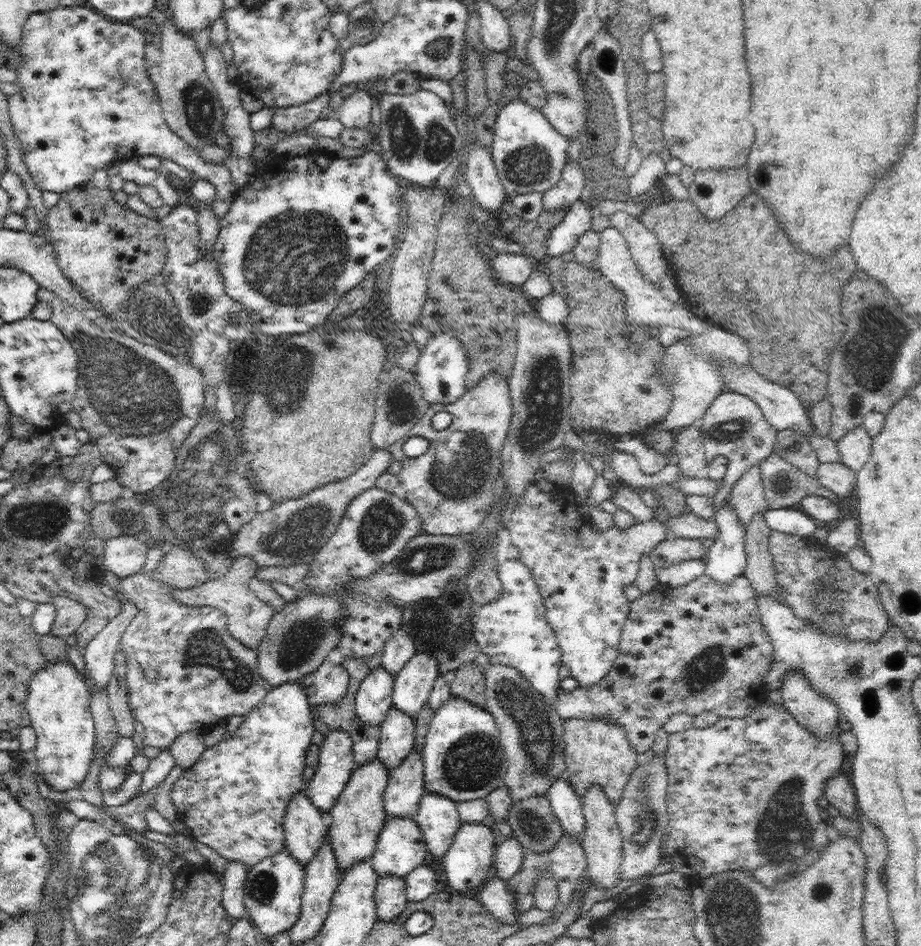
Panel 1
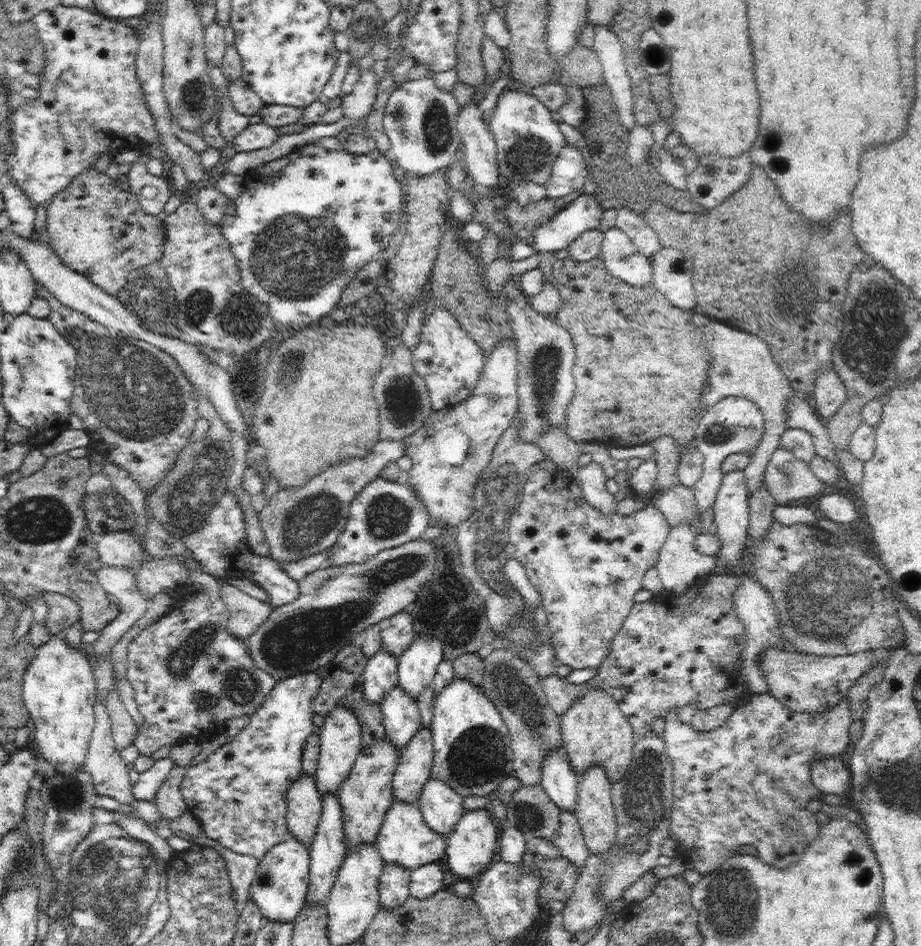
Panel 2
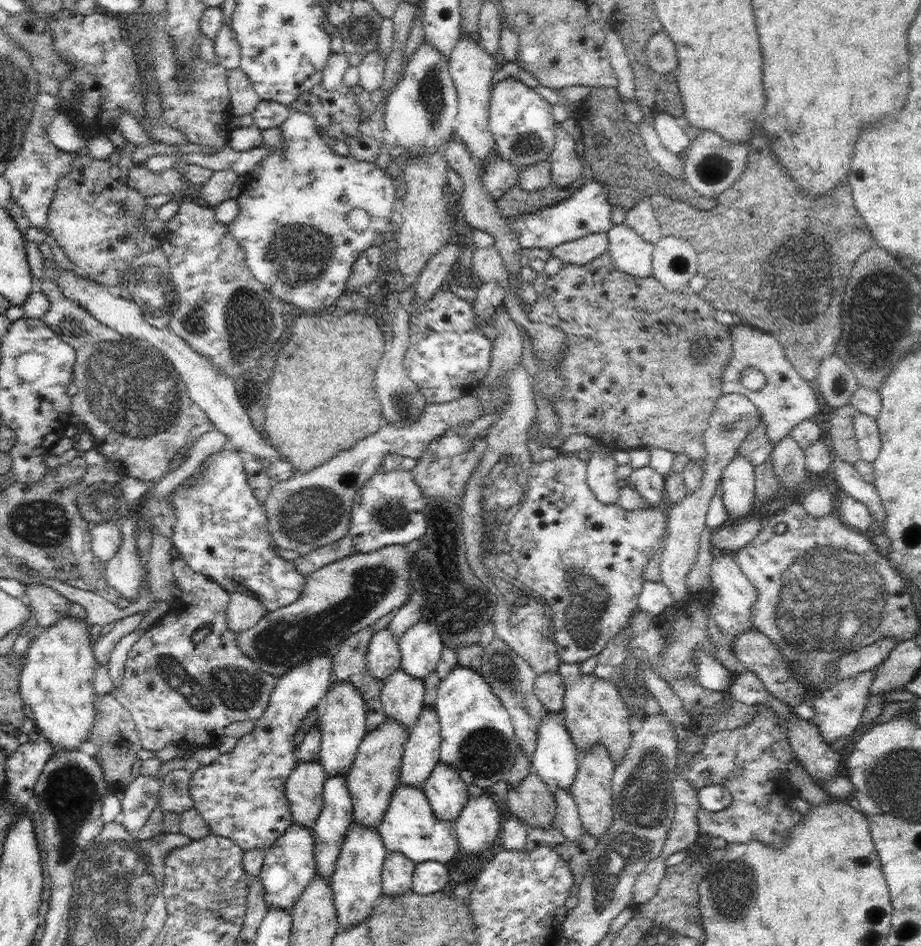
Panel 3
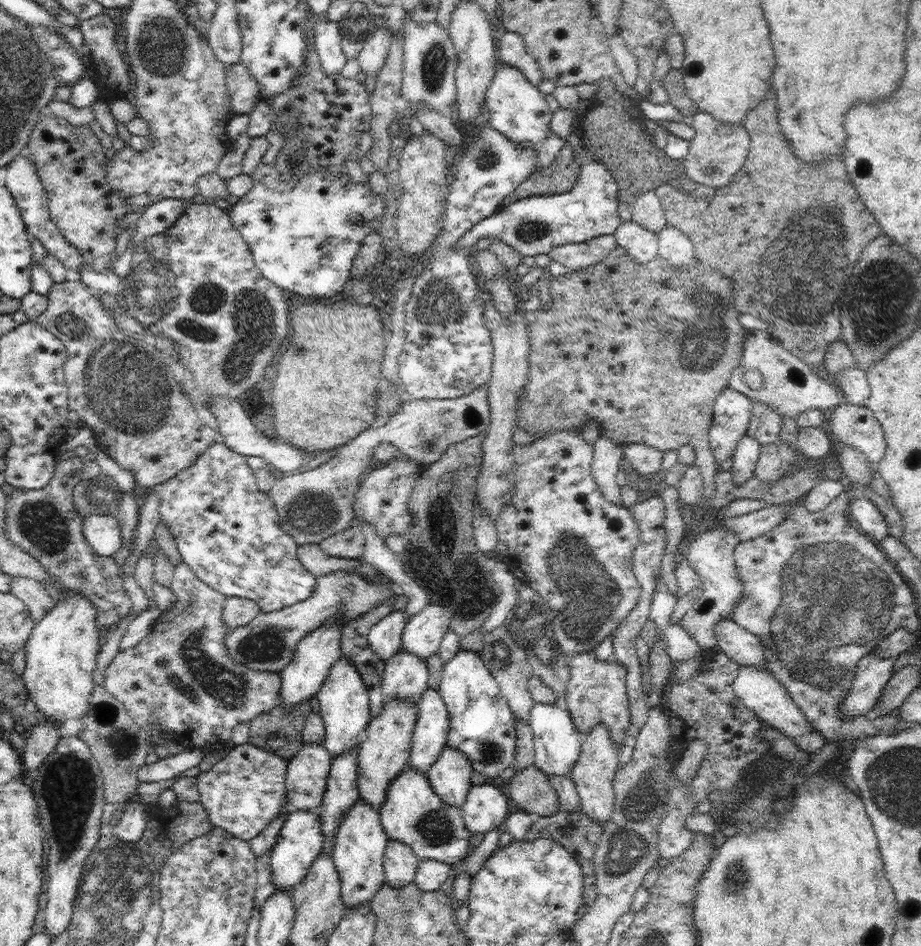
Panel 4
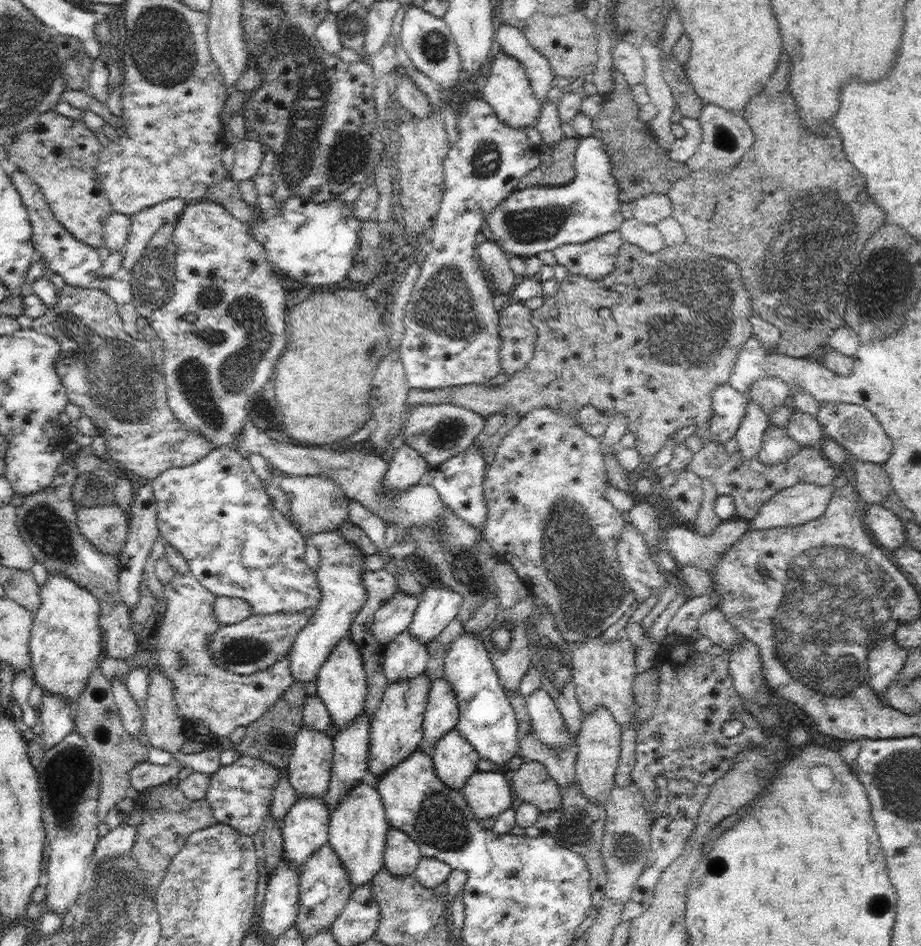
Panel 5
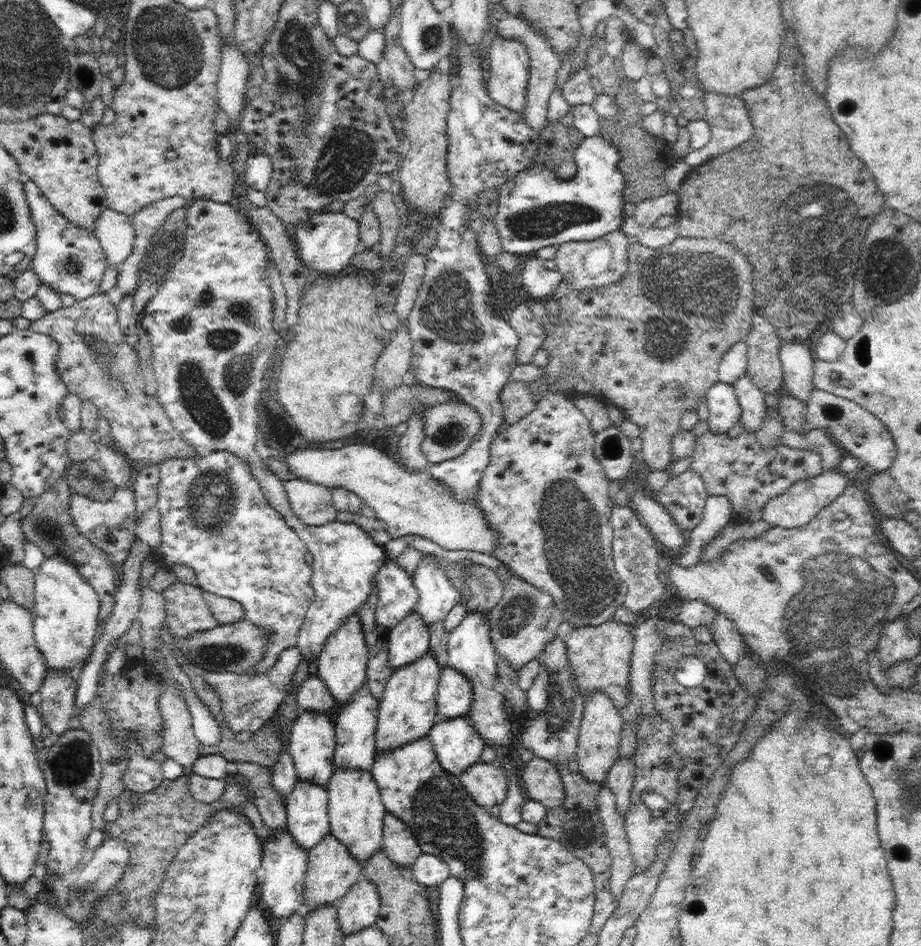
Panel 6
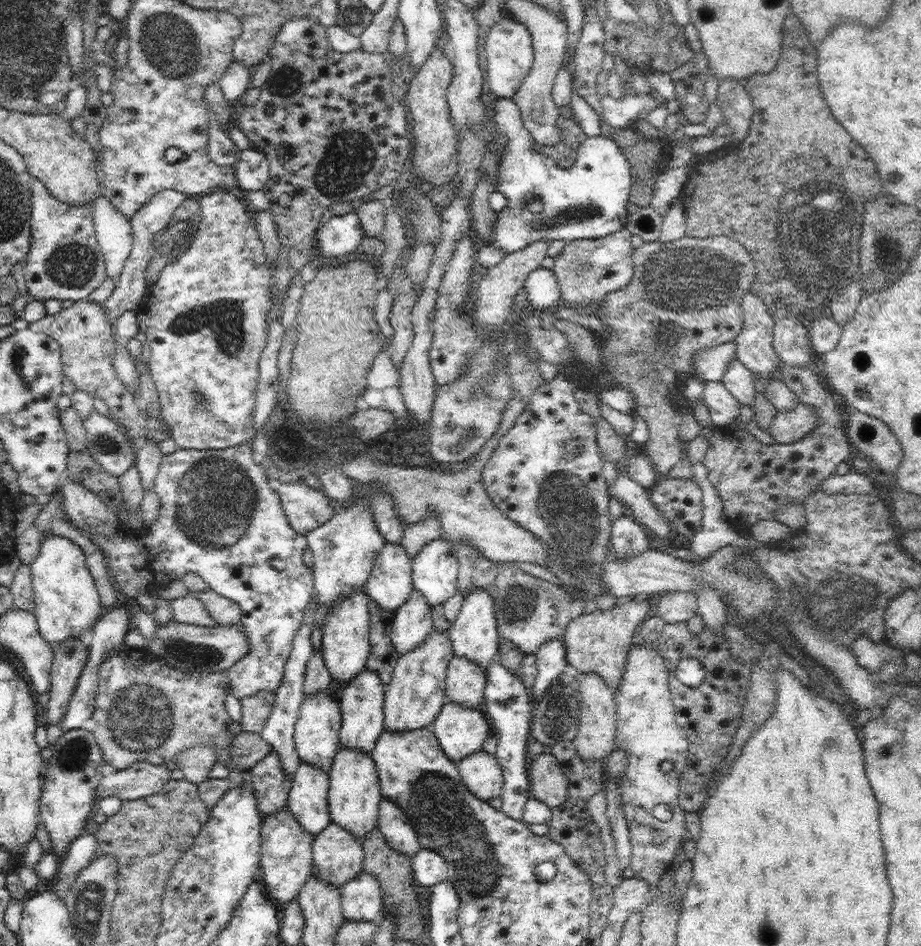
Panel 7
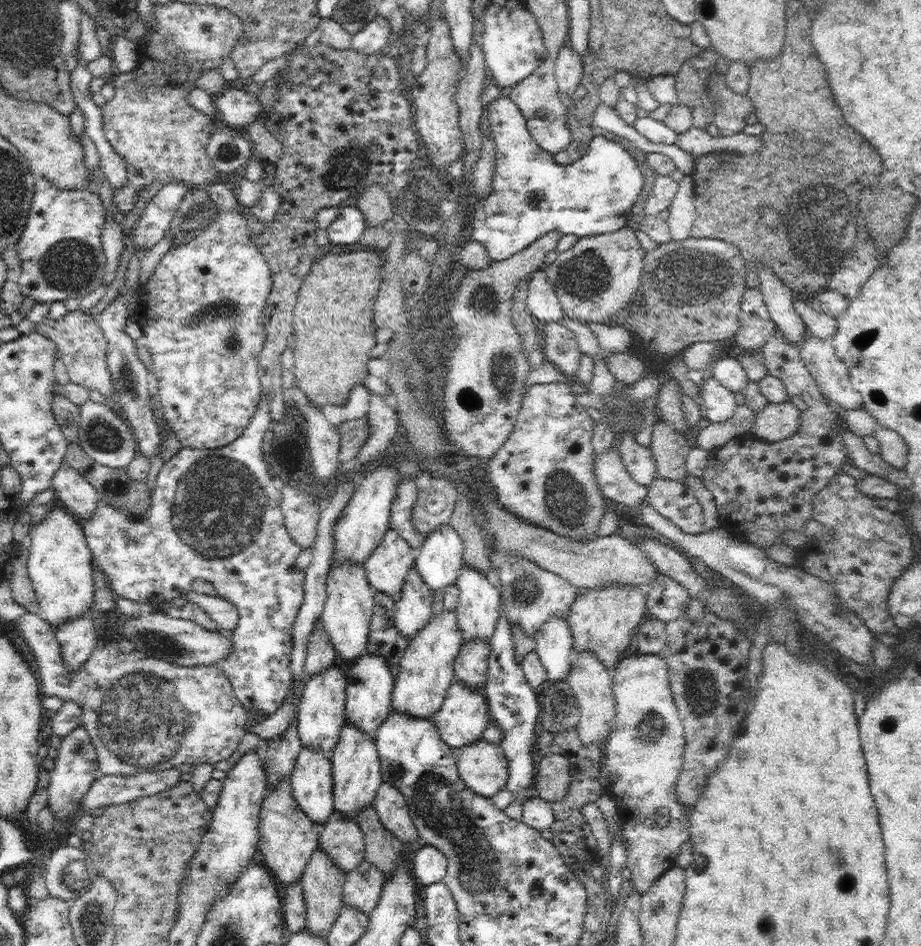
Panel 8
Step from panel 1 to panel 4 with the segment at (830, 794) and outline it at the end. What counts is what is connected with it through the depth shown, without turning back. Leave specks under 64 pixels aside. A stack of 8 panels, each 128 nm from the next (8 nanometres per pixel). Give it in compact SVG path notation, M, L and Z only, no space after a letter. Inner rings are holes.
M740 665L738 676L734 679L733 692L749 712L762 720L762 724L768 724L790 736L807 754L818 752L818 749L821 750L826 743L827 739L822 734L817 734L810 720L806 720L806 714L794 705L786 688L778 682L767 666Z

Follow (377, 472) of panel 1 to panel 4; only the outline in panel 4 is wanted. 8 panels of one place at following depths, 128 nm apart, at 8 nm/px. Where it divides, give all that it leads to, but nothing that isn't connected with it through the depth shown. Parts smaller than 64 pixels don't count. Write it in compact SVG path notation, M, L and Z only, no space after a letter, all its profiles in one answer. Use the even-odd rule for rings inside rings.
M486 383L455 399L415 399L404 402L402 408L381 427L366 429L327 462L318 467L293 474L283 474L275 480L269 495L278 511L282 530L294 537L298 546L320 544L322 539L342 532L353 525L354 496L360 488L358 477L375 466L374 449L380 443L392 443L406 457L423 467L436 462L449 446L486 431L490 422Z

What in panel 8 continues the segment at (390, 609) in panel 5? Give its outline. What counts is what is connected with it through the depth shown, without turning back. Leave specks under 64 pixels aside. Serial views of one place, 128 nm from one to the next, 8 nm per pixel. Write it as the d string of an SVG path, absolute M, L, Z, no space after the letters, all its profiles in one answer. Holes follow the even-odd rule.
M388 529L364 565L372 589L393 598L399 597L416 553L416 548L412 548L398 531Z

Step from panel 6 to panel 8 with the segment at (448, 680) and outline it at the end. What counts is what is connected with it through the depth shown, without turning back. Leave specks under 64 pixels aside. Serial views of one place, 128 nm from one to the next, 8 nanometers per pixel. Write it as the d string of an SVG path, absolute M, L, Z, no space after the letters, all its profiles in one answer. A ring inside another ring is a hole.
M480 637L464 642L454 660L454 676L466 686L482 691L488 676L491 644Z

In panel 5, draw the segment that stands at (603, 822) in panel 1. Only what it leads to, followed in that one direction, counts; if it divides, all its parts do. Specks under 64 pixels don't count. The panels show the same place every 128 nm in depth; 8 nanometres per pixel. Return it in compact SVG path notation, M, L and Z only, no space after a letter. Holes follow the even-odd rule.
M600 706L581 718L581 728L577 734L578 752L576 752L575 773L582 793L590 803L602 803L610 800L615 787L614 775L621 754L621 734L623 728L614 721L608 708Z

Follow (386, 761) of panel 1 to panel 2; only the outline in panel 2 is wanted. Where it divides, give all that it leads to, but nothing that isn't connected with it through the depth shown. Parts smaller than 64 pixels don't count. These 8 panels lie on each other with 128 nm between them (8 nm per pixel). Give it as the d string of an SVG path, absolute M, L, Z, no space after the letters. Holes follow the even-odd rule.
M397 684L386 694L379 708L386 737L402 752L421 727L417 700Z

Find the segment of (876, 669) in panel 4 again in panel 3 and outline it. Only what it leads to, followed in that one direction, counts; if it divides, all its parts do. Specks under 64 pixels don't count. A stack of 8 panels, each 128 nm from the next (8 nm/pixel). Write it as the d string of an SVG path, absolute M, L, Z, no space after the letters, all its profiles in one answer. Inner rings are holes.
M876 667L869 671L862 671L856 676L848 677L844 680L836 679L829 688L824 687L811 702L816 711L814 718L810 721L820 727L820 733L824 741L832 744L835 741L854 734L859 728L862 712L865 712L870 693L870 686L876 674Z

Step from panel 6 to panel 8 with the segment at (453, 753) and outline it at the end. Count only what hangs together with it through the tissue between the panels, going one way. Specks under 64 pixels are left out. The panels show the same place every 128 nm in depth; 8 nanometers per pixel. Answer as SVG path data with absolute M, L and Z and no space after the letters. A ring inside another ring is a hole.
M456 676L453 678L444 702L433 720L442 740L454 750L482 739L482 732L492 722L490 711L488 710L488 701L485 700L483 692L466 686L464 681L456 679Z

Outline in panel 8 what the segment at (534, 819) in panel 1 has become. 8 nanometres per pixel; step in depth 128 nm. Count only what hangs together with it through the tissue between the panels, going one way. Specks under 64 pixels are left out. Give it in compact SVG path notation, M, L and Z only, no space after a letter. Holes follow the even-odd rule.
M561 754L545 755L538 764L533 792L550 804L561 801L570 788L570 761Z

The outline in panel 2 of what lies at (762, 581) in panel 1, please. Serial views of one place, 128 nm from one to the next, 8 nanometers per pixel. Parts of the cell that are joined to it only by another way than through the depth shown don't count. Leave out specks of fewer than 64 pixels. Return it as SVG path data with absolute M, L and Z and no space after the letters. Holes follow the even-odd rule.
M762 481L762 485L749 498L748 536L753 538L753 542L762 539L770 531L770 525L774 521L773 510L777 505L765 481Z

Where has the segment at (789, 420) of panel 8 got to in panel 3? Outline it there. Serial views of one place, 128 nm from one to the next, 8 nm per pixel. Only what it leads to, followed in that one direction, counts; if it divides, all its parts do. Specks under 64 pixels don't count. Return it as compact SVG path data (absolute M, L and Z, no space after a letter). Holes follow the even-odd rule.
M858 411L854 417L854 434L861 458L866 462L874 462L881 448L876 418Z

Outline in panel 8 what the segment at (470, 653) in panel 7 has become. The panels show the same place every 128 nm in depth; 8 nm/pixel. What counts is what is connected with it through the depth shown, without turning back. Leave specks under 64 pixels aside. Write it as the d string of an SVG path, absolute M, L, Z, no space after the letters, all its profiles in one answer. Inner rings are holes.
M464 563L458 572L455 585L459 589L459 603L455 612L459 630L462 630L463 633L463 642L474 639L474 637L480 637L480 639L490 642L499 618L502 603L501 588L490 584L487 576Z

